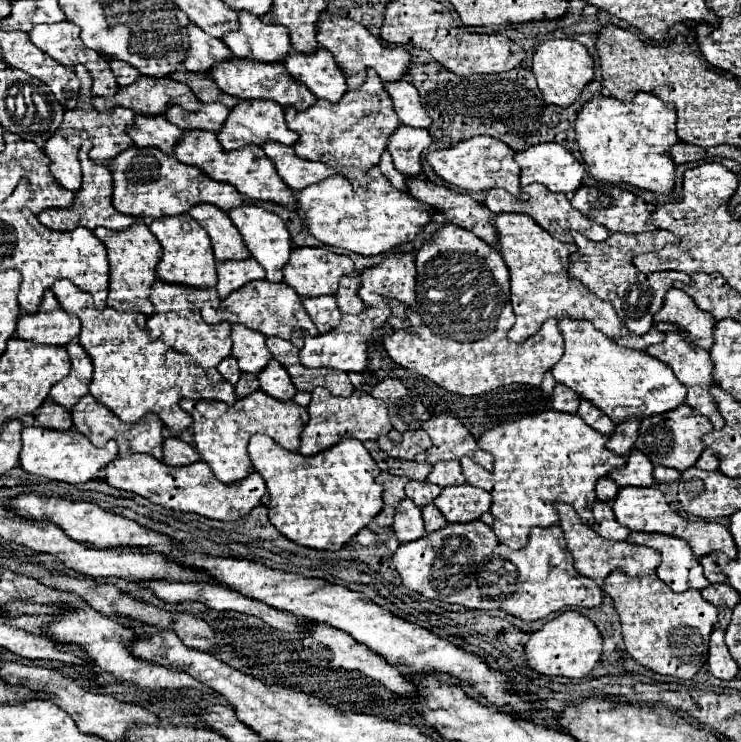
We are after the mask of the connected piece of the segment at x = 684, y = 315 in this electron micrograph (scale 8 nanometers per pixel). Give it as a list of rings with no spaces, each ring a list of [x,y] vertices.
[[[673,287],[667,291],[663,307],[655,313],[655,321],[669,321],[679,325],[683,331],[687,331],[691,341],[703,349],[709,349],[713,343],[711,339],[711,329],[715,325],[713,315],[697,309],[693,299],[681,289]]]

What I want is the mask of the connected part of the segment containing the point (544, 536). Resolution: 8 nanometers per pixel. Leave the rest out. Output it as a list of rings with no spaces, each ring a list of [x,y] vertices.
[[[481,521],[469,523],[449,523],[417,541],[399,545],[393,555],[395,567],[407,589],[423,593],[427,599],[437,599],[445,603],[457,603],[467,609],[503,609],[523,621],[537,621],[563,607],[597,607],[603,601],[603,591],[599,585],[583,575],[577,575],[569,551],[565,547],[563,531],[559,525],[533,527],[529,541],[523,549],[509,549],[497,541],[491,527]]]

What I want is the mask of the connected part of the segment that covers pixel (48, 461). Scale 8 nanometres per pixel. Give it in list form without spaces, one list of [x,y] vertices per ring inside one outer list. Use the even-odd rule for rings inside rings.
[[[25,427],[23,429],[23,449],[19,455],[19,465],[27,473],[41,475],[53,481],[65,483],[85,483],[95,477],[99,469],[111,463],[119,455],[117,443],[111,439],[105,447],[95,447],[85,435],[79,431],[51,431],[47,427]]]

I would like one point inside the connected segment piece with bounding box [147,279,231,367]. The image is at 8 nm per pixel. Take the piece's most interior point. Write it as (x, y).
(177, 322)

